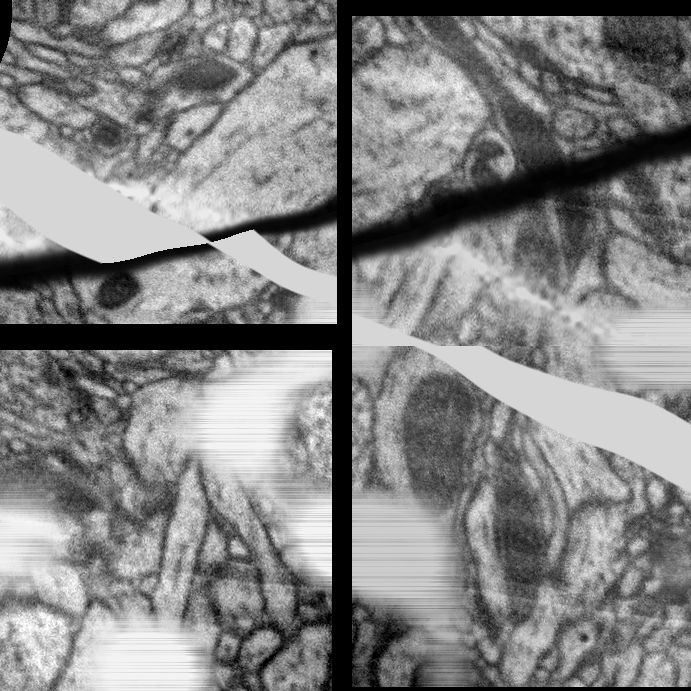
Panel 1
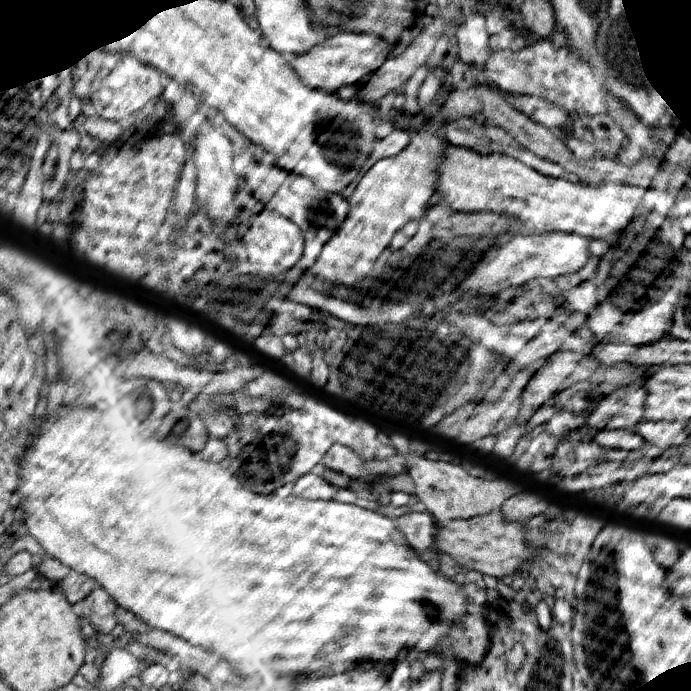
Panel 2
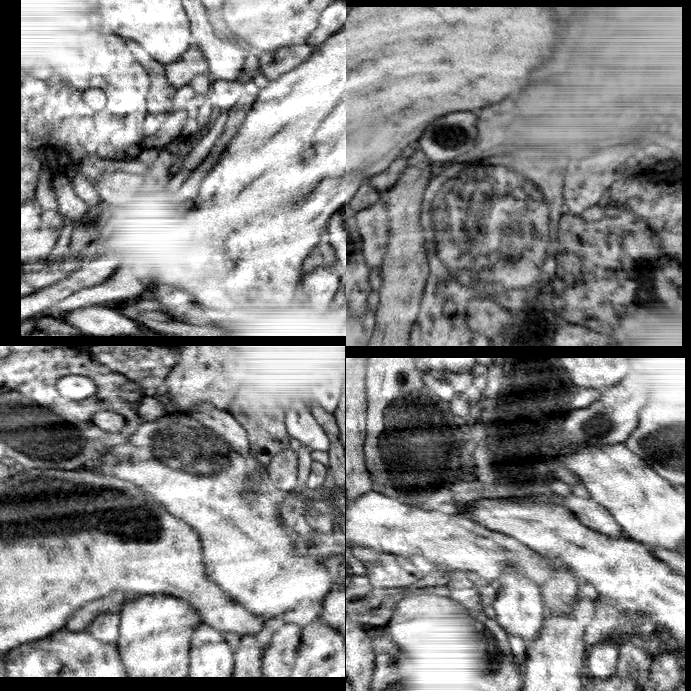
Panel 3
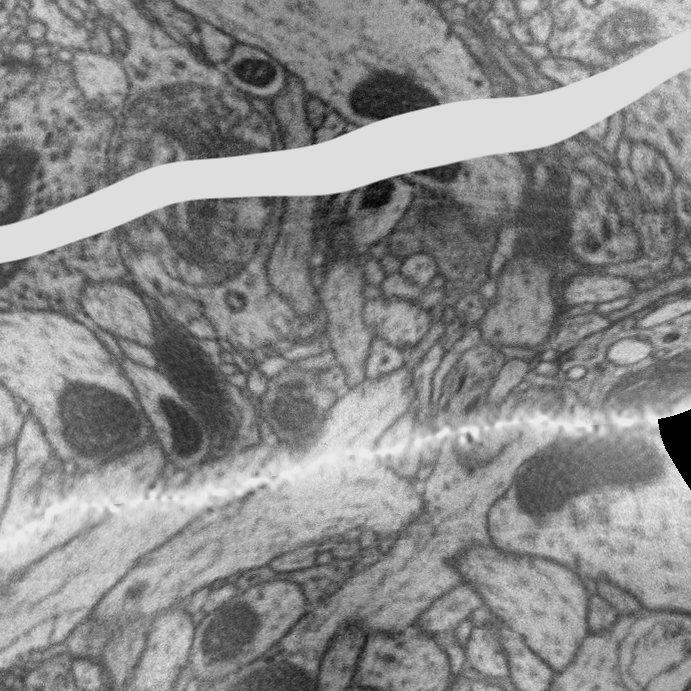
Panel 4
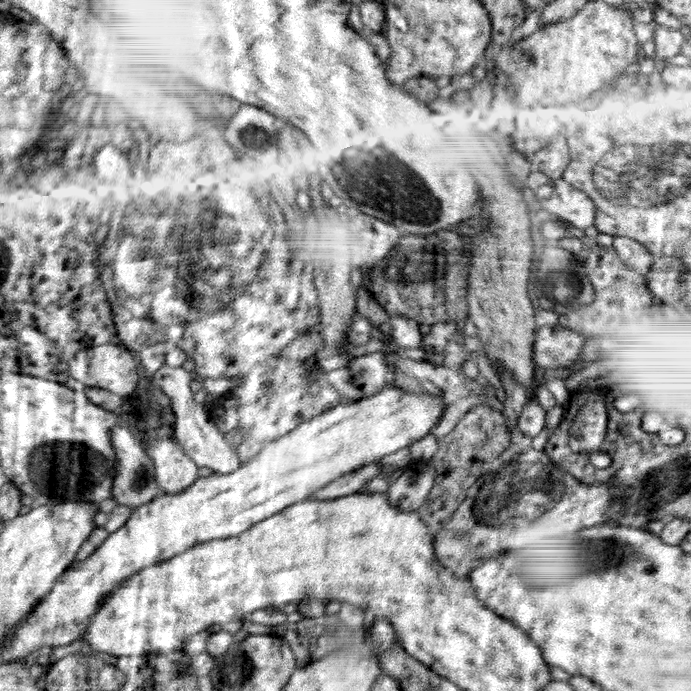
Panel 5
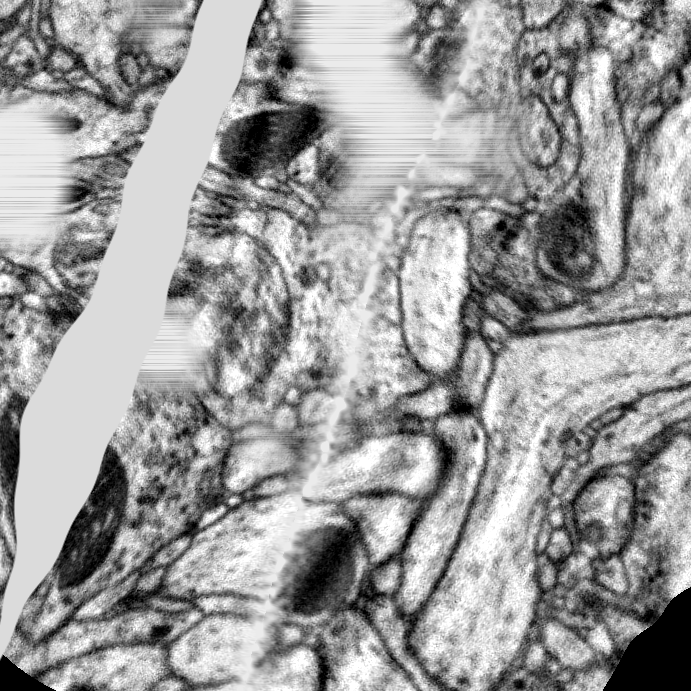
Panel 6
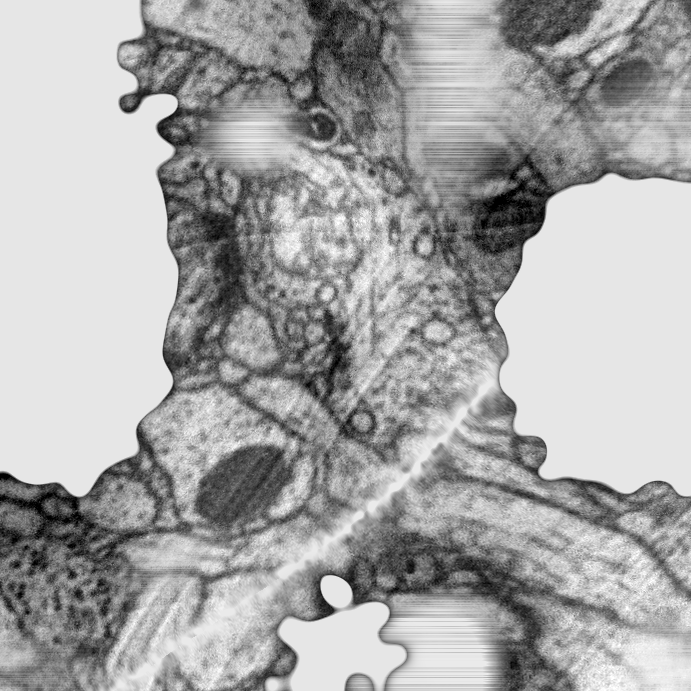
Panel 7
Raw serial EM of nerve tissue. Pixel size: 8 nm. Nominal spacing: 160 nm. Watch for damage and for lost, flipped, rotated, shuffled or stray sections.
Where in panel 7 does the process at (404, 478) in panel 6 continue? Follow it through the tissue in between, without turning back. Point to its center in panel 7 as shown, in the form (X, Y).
(354, 473)

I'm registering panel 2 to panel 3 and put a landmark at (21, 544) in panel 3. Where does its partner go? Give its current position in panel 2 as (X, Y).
(642, 669)

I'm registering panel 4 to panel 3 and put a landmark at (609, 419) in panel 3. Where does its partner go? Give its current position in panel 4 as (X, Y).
(139, 381)

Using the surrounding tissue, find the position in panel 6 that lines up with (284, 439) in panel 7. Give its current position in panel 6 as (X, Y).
(343, 507)

